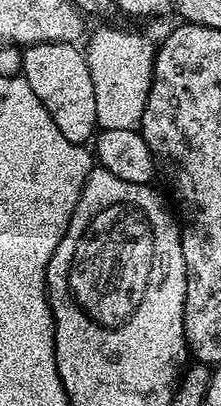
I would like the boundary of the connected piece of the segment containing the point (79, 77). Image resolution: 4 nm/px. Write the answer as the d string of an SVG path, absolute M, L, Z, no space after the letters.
M30 44L23 49L24 81L38 94L54 126L71 144L87 145L97 131L94 82L90 78L87 55L76 44Z

